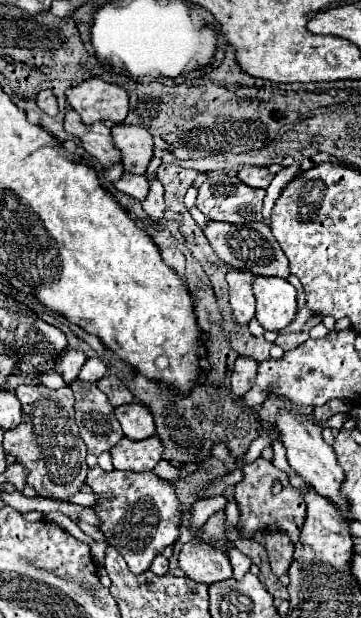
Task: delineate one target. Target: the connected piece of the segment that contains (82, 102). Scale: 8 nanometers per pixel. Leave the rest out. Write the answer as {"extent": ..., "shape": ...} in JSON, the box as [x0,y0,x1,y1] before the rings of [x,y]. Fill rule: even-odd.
{"extent":[66,78,128,124],"shape":[[[102,78],[84,80],[76,88],[66,90],[70,106],[82,116],[84,124],[96,120],[110,120],[112,124],[122,124],[128,116],[128,94],[116,84],[108,84]]]}

